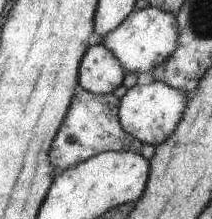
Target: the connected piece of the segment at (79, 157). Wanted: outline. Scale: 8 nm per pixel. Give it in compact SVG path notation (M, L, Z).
M80 90L74 96L65 123L59 135L55 137L53 151L51 151L51 162L57 172L74 168L78 163L109 150L139 154L143 143L128 134L121 124L121 118L118 116L120 105L120 98L116 97L115 93L99 95Z

